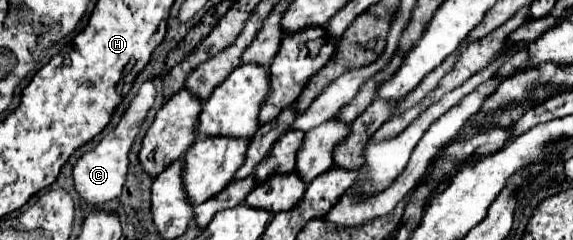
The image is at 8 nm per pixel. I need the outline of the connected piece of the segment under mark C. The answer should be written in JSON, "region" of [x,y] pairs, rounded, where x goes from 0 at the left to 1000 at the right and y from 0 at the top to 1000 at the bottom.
{"region":[[[255,338],[248,346],[241,396],[227,421],[227,438],[220,446],[220,463],[213,471],[206,521],[154,638],[147,638],[136,679],[126,704],[126,746],[129,746],[129,788],[140,813],[140,829],[147,829],[154,854],[175,854],[185,838],[195,838],[209,813],[213,771],[220,754],[220,713],[223,713],[223,629],[230,613],[230,588],[241,554],[244,513],[251,504],[258,454],[269,438],[272,413],[272,363]]]}

